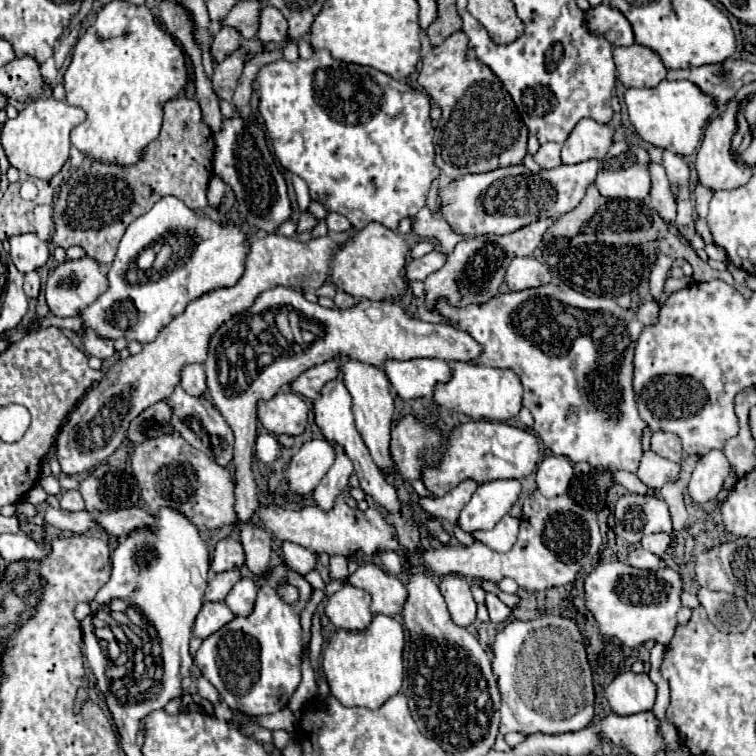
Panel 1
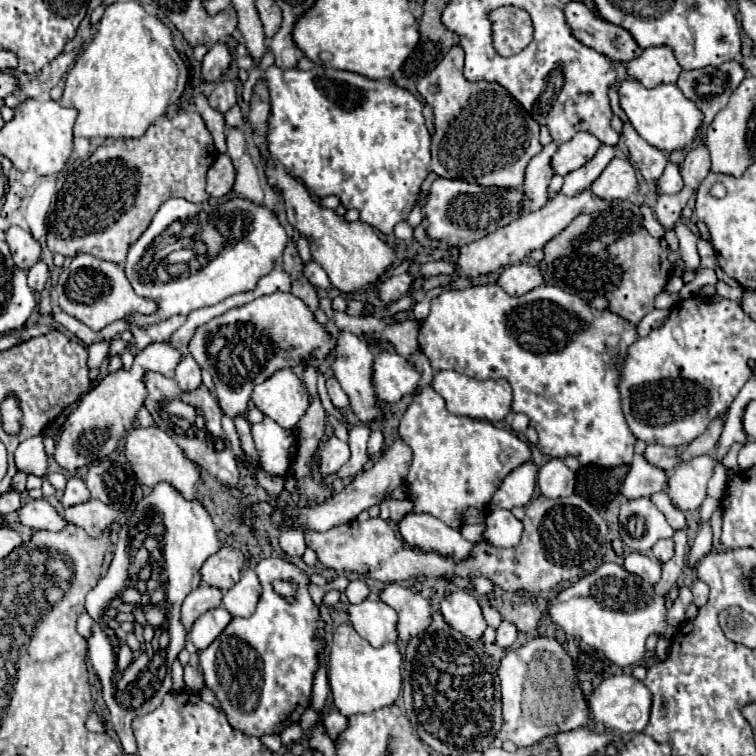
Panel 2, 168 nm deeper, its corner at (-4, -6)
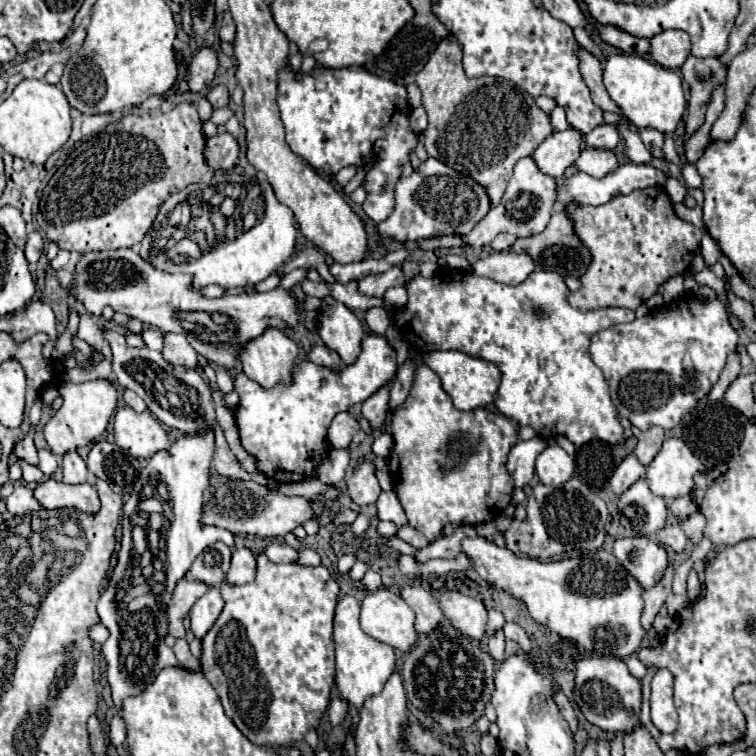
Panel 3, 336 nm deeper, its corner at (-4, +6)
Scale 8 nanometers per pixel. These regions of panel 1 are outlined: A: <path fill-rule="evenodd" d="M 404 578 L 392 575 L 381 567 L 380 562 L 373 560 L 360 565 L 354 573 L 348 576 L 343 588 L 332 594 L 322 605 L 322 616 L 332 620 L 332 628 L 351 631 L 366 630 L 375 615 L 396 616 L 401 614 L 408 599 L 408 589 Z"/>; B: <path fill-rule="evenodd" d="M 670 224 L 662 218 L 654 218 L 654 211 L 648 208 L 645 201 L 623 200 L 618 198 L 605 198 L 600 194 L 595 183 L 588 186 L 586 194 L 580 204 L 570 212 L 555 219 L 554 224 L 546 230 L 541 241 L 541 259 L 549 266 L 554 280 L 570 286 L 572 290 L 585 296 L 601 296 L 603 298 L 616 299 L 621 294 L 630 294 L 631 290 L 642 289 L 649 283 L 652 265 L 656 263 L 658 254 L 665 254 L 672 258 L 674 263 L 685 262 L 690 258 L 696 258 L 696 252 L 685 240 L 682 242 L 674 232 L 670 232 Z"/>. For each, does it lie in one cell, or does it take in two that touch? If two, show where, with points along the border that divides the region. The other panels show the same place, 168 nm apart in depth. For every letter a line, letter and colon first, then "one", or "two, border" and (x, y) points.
A: two, border (346, 581), (367, 593), (371, 598), (370, 608), (375, 614)
B: one

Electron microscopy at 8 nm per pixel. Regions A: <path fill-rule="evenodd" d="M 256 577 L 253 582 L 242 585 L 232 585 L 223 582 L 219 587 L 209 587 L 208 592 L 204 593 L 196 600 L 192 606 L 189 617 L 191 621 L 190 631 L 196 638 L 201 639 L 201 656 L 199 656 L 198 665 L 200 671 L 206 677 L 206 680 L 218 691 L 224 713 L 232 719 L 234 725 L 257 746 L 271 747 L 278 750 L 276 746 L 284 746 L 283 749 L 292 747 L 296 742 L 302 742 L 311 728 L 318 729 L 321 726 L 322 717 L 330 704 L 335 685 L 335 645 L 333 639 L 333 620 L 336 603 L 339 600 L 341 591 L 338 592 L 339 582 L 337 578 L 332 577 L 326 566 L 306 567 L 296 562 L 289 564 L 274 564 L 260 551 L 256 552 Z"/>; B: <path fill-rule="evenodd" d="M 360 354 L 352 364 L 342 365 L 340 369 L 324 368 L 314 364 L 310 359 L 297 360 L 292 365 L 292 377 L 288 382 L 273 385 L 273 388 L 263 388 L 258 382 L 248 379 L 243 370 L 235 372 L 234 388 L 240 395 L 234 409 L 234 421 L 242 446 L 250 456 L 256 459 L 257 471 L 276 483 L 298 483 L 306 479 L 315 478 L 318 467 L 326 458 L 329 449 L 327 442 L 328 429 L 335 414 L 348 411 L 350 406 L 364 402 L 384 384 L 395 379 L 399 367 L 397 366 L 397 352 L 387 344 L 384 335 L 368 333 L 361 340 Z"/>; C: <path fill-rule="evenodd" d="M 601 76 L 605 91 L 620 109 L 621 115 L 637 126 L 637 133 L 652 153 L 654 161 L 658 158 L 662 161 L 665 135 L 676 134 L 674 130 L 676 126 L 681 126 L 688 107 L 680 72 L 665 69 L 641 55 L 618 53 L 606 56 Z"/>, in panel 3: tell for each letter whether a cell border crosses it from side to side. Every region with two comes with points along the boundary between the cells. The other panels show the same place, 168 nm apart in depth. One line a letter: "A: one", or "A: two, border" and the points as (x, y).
A: two, border (219, 587), (220, 598), (223, 601), (221, 612), (215, 622), (200, 638)
B: one
C: two, border (638, 129), (642, 127), (653, 128), (664, 135)

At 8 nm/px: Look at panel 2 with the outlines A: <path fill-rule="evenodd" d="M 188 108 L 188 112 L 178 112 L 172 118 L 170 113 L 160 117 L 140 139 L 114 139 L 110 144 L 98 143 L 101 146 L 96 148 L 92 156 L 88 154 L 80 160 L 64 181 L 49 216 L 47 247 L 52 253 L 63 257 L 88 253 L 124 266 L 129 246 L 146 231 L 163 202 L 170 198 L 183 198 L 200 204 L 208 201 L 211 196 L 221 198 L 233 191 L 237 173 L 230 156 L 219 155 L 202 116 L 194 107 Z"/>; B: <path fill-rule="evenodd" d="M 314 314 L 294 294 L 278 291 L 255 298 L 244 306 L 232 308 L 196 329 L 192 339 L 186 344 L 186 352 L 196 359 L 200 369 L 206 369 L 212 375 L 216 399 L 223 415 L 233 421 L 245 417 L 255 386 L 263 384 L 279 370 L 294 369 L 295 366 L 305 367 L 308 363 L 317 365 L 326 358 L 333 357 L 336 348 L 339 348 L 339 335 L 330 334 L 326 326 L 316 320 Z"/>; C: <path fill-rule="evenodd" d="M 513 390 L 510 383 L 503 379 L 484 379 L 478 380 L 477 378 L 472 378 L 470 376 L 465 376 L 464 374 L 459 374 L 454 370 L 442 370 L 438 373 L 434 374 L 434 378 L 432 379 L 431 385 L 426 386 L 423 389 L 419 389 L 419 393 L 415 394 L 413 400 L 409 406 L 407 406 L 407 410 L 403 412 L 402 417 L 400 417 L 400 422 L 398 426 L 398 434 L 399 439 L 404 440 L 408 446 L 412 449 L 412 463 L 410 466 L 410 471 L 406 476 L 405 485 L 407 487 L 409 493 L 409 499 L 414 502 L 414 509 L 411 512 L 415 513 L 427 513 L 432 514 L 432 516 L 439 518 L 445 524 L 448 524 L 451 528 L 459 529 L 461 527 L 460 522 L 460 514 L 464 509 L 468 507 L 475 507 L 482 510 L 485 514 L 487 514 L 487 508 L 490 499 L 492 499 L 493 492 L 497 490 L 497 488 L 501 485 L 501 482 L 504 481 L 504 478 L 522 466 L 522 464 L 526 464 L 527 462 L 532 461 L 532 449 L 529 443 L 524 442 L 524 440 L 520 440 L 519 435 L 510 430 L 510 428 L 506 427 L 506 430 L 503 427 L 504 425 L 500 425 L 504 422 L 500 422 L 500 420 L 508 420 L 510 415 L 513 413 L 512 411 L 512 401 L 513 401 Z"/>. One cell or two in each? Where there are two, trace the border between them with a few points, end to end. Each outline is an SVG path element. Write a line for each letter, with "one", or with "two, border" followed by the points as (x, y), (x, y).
A: two, border (218, 154), (207, 170), (205, 191), (209, 196)
B: one
C: two, border (431, 385), (451, 413), (466, 415), (475, 419), (485, 419), (499, 425)

